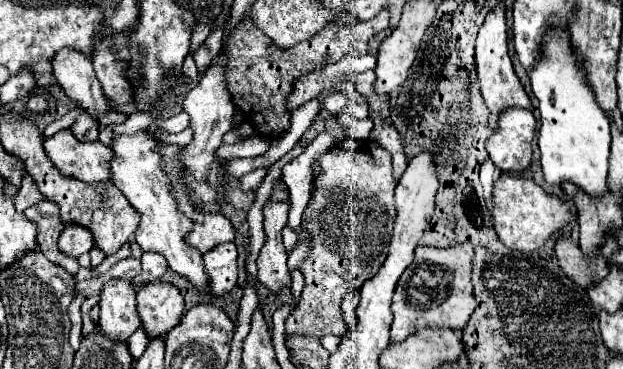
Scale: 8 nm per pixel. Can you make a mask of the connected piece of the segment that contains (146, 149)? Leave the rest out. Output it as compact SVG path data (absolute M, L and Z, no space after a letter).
M138 131L136 135L114 135L114 159L112 159L112 177L114 185L124 193L124 197L136 207L142 221L136 229L136 243L142 251L158 251L166 257L168 267L182 275L200 295L214 297L210 291L210 279L204 269L202 253L196 253L190 245L186 245L184 237L192 231L192 221L188 217L180 217L176 213L176 201L172 201L172 193L168 193L168 177L164 177L164 171L160 169L160 155L154 153L156 141L148 137L144 131Z

